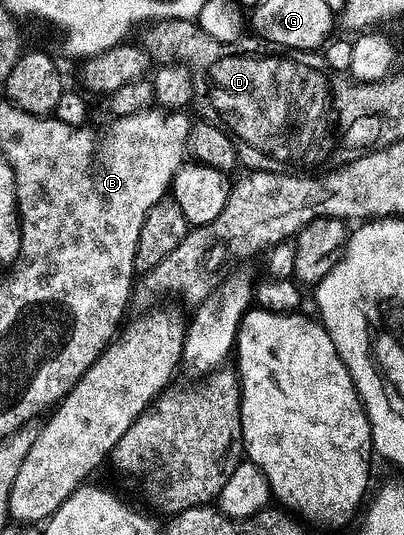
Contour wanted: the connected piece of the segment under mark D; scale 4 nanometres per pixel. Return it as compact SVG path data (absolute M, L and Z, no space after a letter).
M233 54L216 62L208 77L208 82L212 84L210 102L223 118L223 125L239 143L258 148L279 162L288 159L312 168L316 164L321 164L320 156L309 156L309 152L316 146L318 138L324 132L324 124L322 124L322 116L326 112L324 80L322 76L316 76L316 72L312 74L304 68L302 70L294 68L292 58L276 58L268 55L247 57Z

